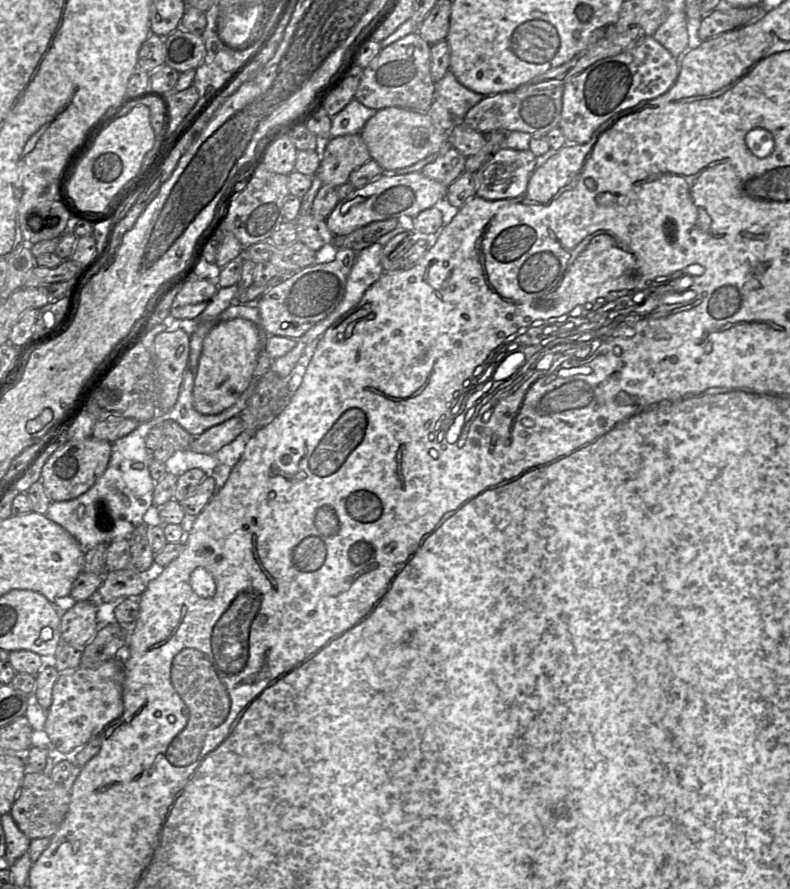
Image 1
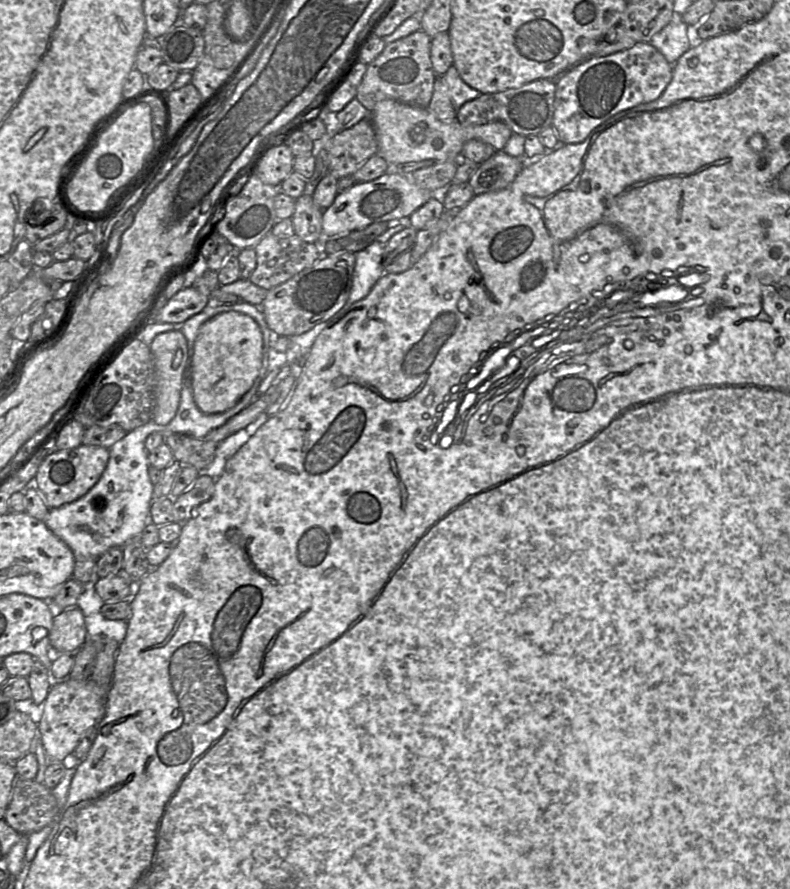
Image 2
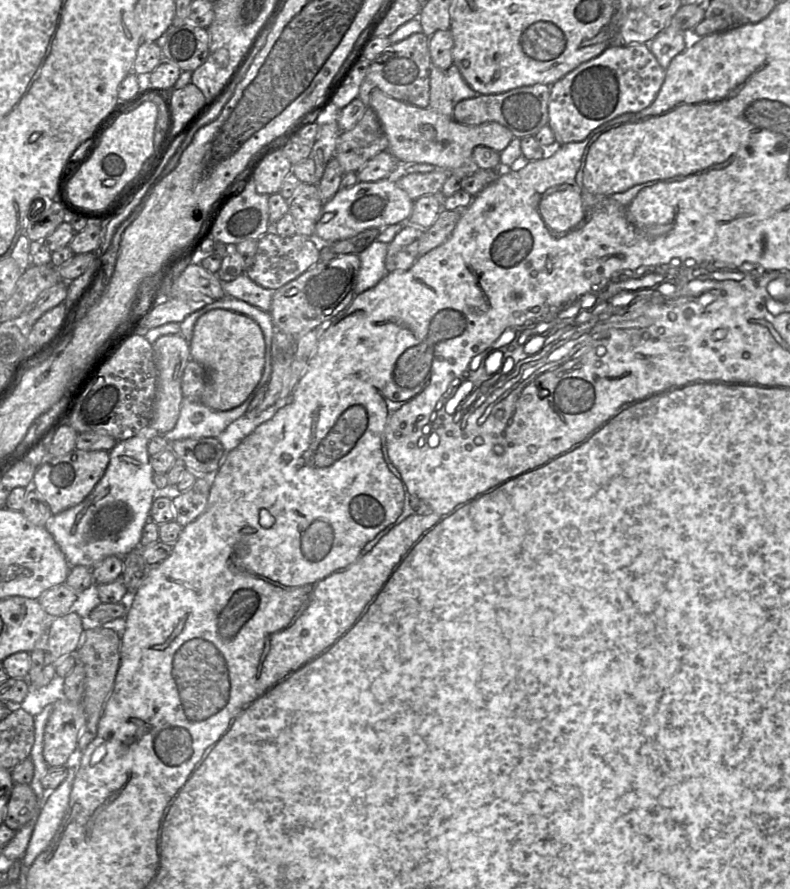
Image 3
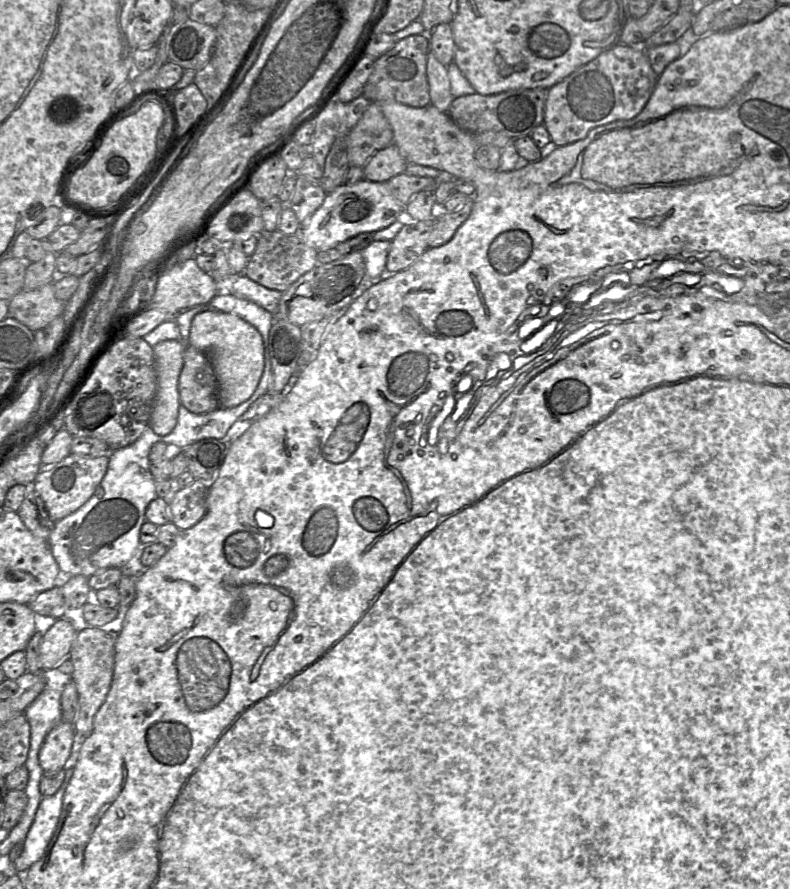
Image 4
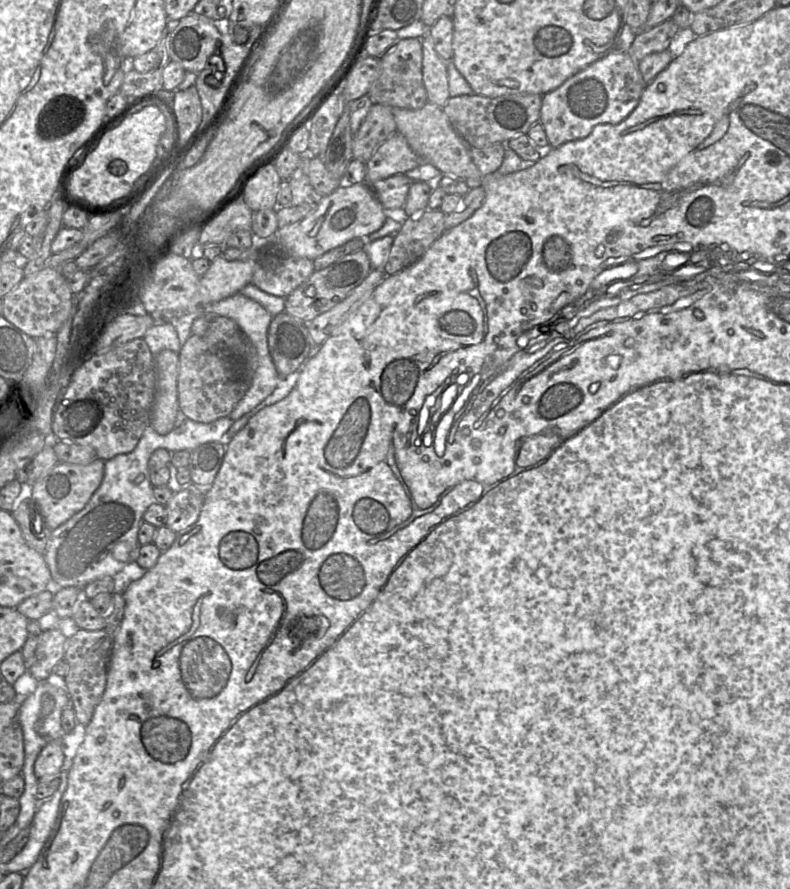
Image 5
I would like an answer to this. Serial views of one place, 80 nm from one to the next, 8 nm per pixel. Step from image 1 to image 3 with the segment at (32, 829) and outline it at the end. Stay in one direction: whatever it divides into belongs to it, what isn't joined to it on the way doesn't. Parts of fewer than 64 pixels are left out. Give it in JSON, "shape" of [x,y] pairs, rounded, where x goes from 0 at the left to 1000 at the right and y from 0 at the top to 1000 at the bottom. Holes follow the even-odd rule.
{"shape":[[[18,881],[8,907],[6,928],[23,935],[42,920],[48,921],[51,912],[51,903],[38,882]]]}

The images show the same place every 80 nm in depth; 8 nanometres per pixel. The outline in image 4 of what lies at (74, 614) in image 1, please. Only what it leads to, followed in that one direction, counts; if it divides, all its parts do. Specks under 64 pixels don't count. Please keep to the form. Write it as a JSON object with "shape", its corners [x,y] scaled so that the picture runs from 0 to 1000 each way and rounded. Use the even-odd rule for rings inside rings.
{"shape":[[[76,695],[54,713],[49,733],[51,758],[68,751],[89,735],[97,712],[86,696]]]}

